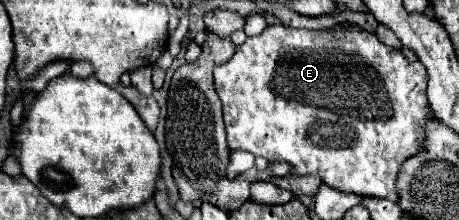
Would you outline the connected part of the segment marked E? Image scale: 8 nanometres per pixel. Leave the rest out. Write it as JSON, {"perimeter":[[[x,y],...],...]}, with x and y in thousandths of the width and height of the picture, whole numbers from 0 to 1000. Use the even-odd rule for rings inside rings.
{"perimeter":[[[743,100],[743,136],[717,127],[717,136],[664,136],[664,127],[634,127],[617,109],[582,118],[564,164],[542,164],[508,245],[508,264],[495,291],[481,291],[468,309],[468,409],[486,464],[486,545],[495,573],[495,645],[503,682],[538,682],[551,709],[569,709],[586,736],[630,736],[643,755],[643,791],[691,791],[704,836],[717,836],[725,855],[739,855],[747,873],[808,873],[813,900],[843,900],[856,918],[869,918],[865,873],[865,800],[874,782],[874,755],[882,727],[900,718],[917,682],[930,673],[930,555],[952,545],[948,509],[939,509],[935,455],[930,455],[930,318],[922,291],[891,282],[874,227],[861,227],[843,200],[834,200],[821,155],[800,145],[782,109],[769,100]]]}

